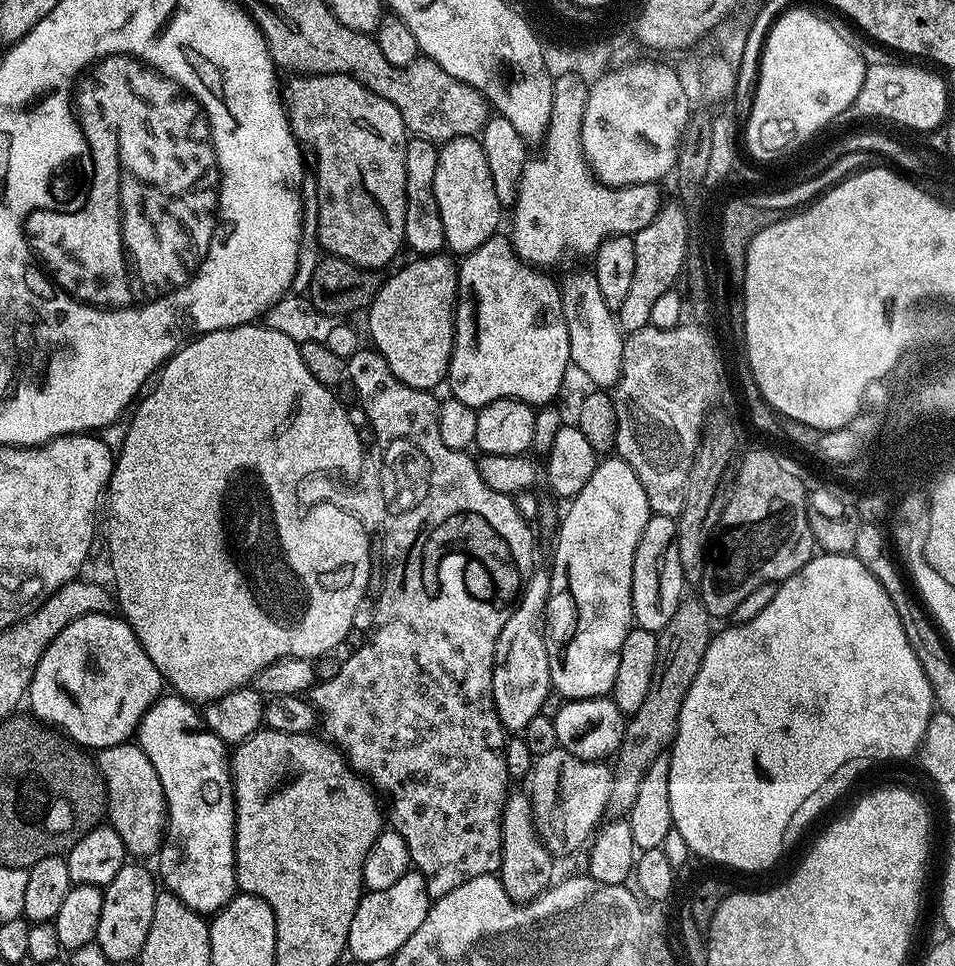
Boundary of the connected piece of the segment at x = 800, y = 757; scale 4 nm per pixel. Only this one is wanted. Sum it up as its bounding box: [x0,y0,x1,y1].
[668,552,934,868]

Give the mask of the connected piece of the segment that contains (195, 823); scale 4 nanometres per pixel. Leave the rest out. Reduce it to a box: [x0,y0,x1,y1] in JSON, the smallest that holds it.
[138,694,238,914]

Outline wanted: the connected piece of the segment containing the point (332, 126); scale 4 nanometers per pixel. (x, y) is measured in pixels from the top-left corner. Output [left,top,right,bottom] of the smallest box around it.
[282,74,410,269]

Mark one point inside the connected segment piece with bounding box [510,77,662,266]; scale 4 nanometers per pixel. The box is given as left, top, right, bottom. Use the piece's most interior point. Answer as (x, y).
(560, 204)

